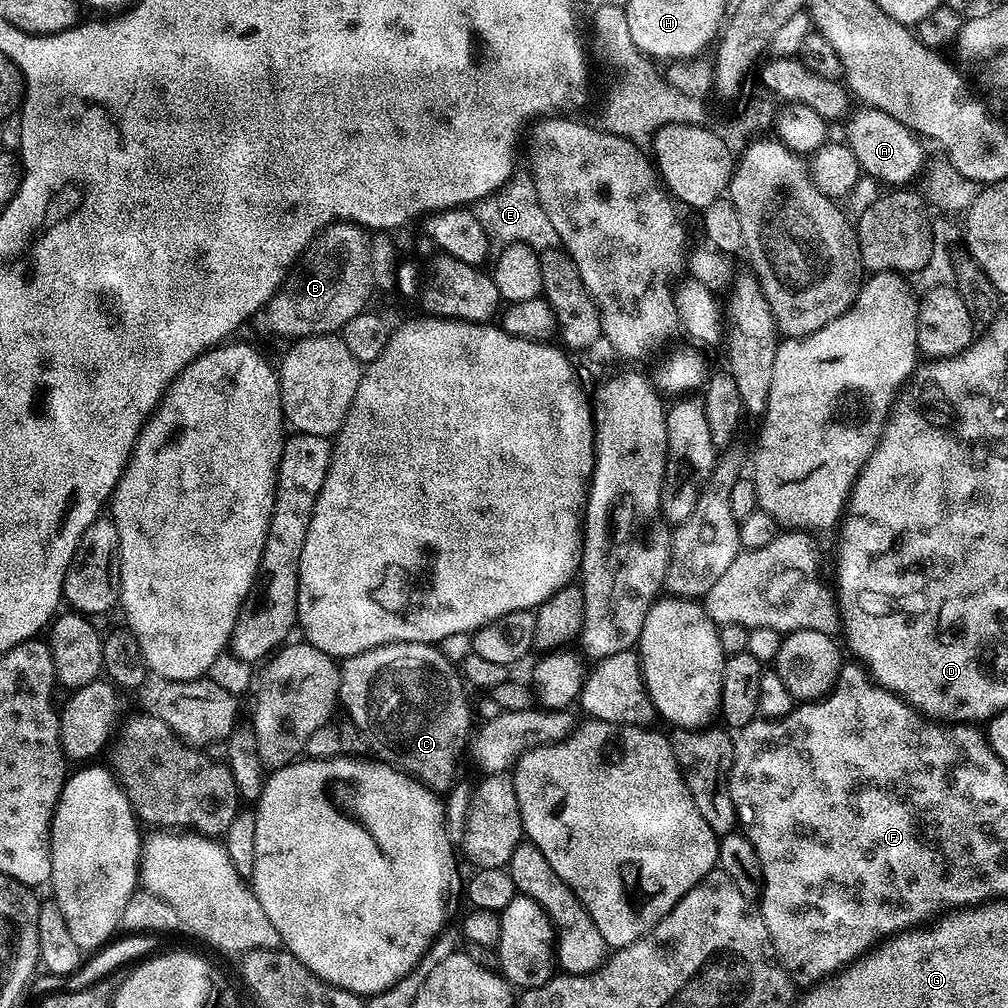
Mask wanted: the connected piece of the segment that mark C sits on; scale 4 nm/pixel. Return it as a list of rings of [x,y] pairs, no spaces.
[[[383,644],[382,646],[378,646],[377,648],[371,648],[370,650],[366,650],[362,654],[358,654],[357,656],[349,656],[347,659],[343,661],[343,663],[340,664],[340,699],[339,703],[342,705],[342,708],[345,708],[345,712],[347,714],[347,717],[353,722],[357,724],[357,726],[360,728],[360,731],[362,733],[367,734],[369,737],[377,736],[378,739],[380,739],[380,744],[384,748],[389,748],[390,751],[393,752],[396,757],[394,757],[395,763],[399,765],[399,767],[403,768],[405,772],[413,775],[416,777],[417,780],[424,781],[425,784],[428,785],[429,788],[435,790],[437,793],[444,794],[451,789],[453,783],[454,783],[454,777],[452,775],[456,772],[456,752],[460,752],[463,750],[465,751],[466,748],[466,741],[469,739],[470,736],[470,729],[473,727],[472,720],[474,721],[474,712],[473,709],[470,707],[470,700],[468,704],[468,696],[466,693],[464,693],[464,688],[466,689],[465,681],[462,679],[461,673],[458,671],[457,665],[454,665],[450,663],[447,658],[441,654],[439,647],[430,645],[430,644]]]

